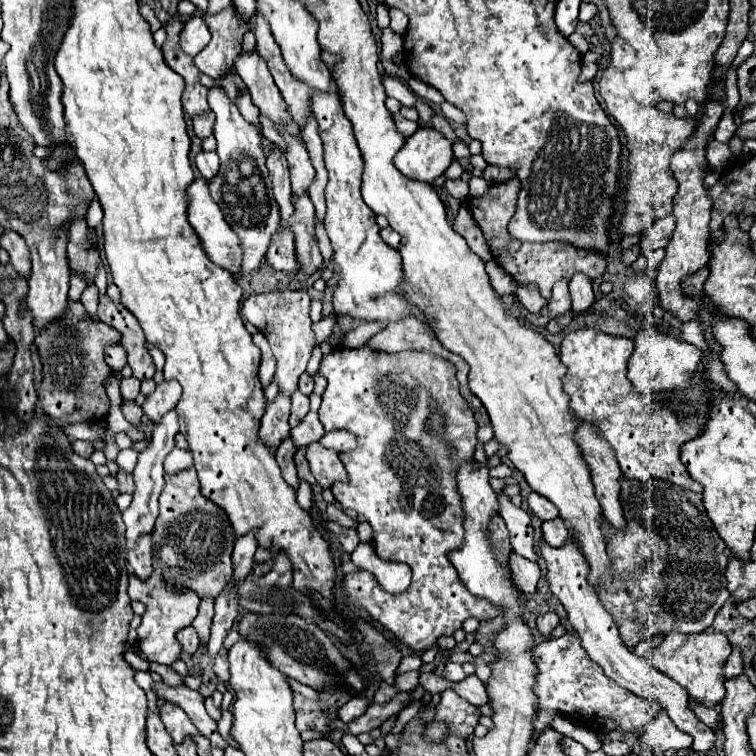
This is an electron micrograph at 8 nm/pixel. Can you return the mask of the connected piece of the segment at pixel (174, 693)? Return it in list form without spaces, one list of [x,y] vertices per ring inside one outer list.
[[[154,682],[152,686],[154,694],[164,700],[164,702],[170,702],[170,704],[176,704],[180,706],[188,718],[192,720],[192,724],[200,730],[200,734],[204,734],[212,746],[218,746],[218,748],[224,750],[226,748],[226,740],[218,734],[216,730],[216,722],[206,714],[206,708],[204,708],[204,696],[200,696],[196,690],[180,684],[180,686],[170,686],[166,682]]]

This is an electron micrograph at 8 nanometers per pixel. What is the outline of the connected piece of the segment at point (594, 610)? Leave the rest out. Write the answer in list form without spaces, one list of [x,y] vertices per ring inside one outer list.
[[[568,538],[568,544],[562,548],[552,548],[546,542],[542,542],[540,550],[542,550],[542,556],[548,566],[550,590],[566,608],[568,620],[576,628],[578,636],[582,638],[582,646],[588,652],[588,656],[602,666],[606,676],[610,676],[614,682],[622,684],[622,688],[626,688],[632,694],[642,696],[646,700],[658,700],[660,706],[664,708],[664,712],[676,724],[676,728],[682,732],[688,732],[694,738],[690,750],[696,754],[706,754],[714,746],[716,734],[704,722],[700,722],[696,718],[696,714],[690,710],[690,696],[688,696],[686,688],[676,684],[666,674],[658,672],[654,666],[648,664],[646,658],[636,656],[632,650],[628,650],[624,646],[624,642],[618,634],[618,628],[612,620],[612,614],[598,602],[598,598],[594,598],[594,594],[590,594],[590,586],[586,586],[586,562],[582,562],[582,554],[578,554],[578,550],[574,550],[574,546],[570,546],[570,538]]]

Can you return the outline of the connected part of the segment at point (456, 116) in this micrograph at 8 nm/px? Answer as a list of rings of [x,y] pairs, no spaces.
[[[442,102],[440,104],[440,110],[442,110],[442,116],[446,118],[446,120],[452,120],[452,122],[456,122],[456,124],[464,124],[466,120],[466,116],[456,108],[456,106],[452,106],[452,104],[448,104],[448,102]]]

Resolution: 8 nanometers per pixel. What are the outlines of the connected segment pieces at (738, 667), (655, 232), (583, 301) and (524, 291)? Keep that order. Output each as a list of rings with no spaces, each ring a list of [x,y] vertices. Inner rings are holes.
[[[734,648],[728,662],[726,662],[726,678],[738,676],[742,670],[744,670],[744,666],[742,666],[742,650]]]
[[[666,216],[662,220],[656,220],[650,230],[644,234],[642,238],[642,252],[648,254],[652,250],[658,250],[658,248],[664,248],[670,238],[672,238],[672,232],[676,228],[676,220],[674,216]]]
[[[576,274],[570,280],[570,296],[572,296],[572,314],[578,316],[586,312],[594,304],[594,292],[592,282],[584,274]]]
[[[518,286],[516,288],[516,298],[518,302],[528,310],[528,312],[534,312],[538,314],[548,302],[540,296],[538,288],[536,286]]]

